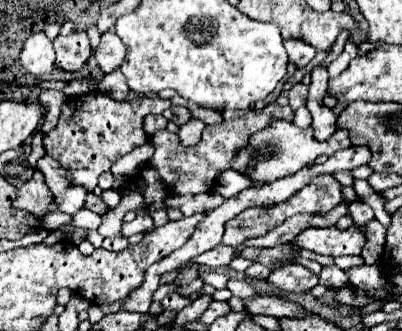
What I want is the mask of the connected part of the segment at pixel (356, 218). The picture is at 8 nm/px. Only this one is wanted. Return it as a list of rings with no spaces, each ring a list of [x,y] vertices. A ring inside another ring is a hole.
[[[353,201],[349,203],[348,210],[356,226],[366,224],[374,218],[372,208],[366,203],[360,201]]]

